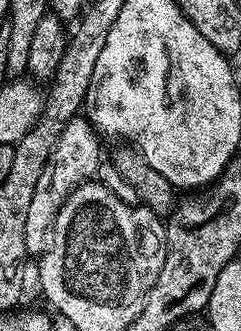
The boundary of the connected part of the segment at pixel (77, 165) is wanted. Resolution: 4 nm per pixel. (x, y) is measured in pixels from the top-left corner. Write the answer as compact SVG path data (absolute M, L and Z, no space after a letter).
M84 116L72 117L63 127L47 163L43 167L43 175L39 175L39 183L35 186L35 195L31 195L31 203L27 207L27 223L23 223L23 239L26 254L40 255L49 246L49 232L53 230L53 220L65 200L75 187L85 181L96 178L97 169L103 163L101 157L102 138L93 124Z

